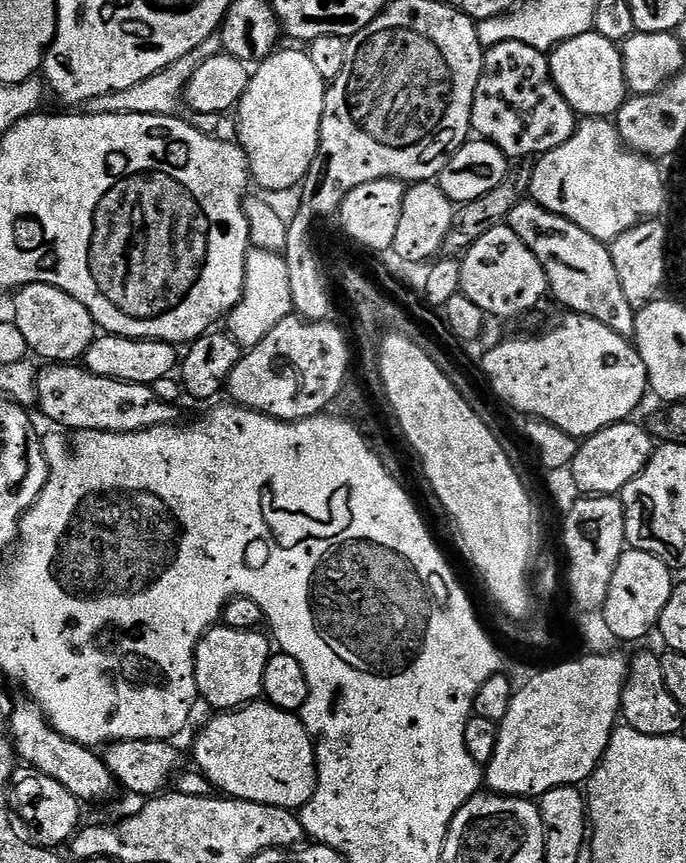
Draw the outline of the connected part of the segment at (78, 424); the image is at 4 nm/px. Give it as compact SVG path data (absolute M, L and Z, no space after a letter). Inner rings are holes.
M75 363L48 366L37 375L35 403L48 420L78 432L141 432L163 424L176 424L176 408L156 396L157 389L114 378L102 378Z

